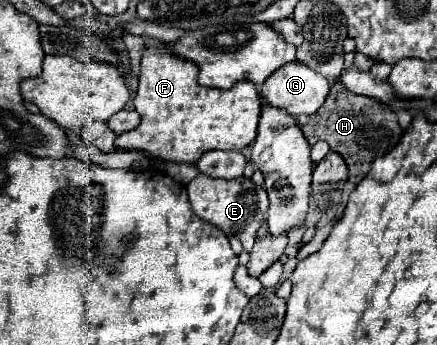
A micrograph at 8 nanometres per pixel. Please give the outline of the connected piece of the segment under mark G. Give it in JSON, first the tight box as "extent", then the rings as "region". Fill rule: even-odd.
{"extent":[261,61,329,115],"region":[[[291,61],[275,71],[261,87],[261,97],[285,109],[291,115],[317,113],[329,95],[329,81],[303,65],[301,61]]]}

